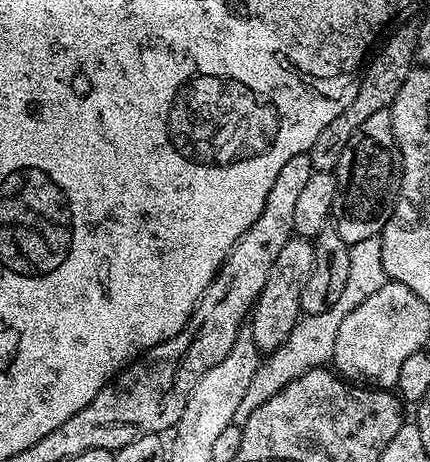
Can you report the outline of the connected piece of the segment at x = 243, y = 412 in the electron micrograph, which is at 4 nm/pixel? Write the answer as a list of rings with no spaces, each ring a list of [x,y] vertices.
[[[379,238],[351,244],[348,252],[350,253],[350,274],[346,277],[346,289],[342,289],[342,297],[338,297],[338,301],[334,301],[334,305],[326,309],[326,313],[304,315],[300,318],[294,325],[294,329],[290,329],[288,340],[261,362],[258,373],[254,373],[254,381],[250,381],[250,389],[246,389],[246,397],[242,397],[242,401],[238,404],[238,413],[235,418],[237,424],[243,425],[250,417],[250,413],[258,409],[258,405],[270,401],[274,393],[290,385],[290,381],[294,381],[302,373],[315,367],[331,364],[335,338],[342,319],[349,316],[358,305],[361,305],[362,301],[366,300],[366,297],[373,296],[378,289],[383,287],[386,276],[382,265],[382,245]]]

